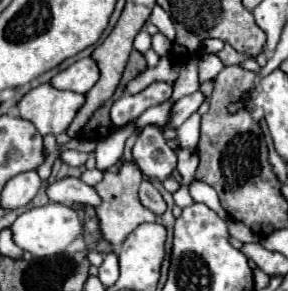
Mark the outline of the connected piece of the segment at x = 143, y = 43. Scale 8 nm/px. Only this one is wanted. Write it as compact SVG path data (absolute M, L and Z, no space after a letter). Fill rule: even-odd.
M141 30L135 37L133 47L140 53L145 54L151 48L151 36L145 30Z

